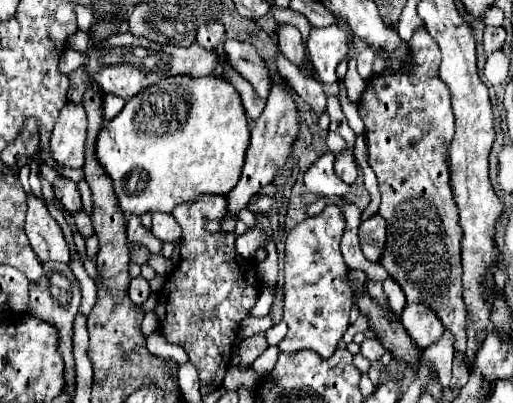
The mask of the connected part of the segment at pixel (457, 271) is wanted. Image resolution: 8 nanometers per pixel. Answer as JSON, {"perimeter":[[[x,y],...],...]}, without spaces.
{"perimeter":[[[417,29],[409,41],[413,65],[401,73],[383,73],[371,77],[371,85],[365,87],[361,101],[357,105],[359,115],[365,123],[365,139],[369,147],[369,165],[377,175],[381,205],[379,215],[387,221],[387,243],[379,265],[383,265],[391,279],[395,279],[407,303],[423,303],[437,313],[443,327],[455,337],[455,351],[465,353],[467,343],[467,307],[463,303],[463,265],[461,265],[461,239],[459,215],[455,211],[455,201],[449,187],[447,155],[443,151],[445,143],[453,139],[455,115],[451,113],[451,95],[447,85],[439,79],[439,45],[425,31]]]}

